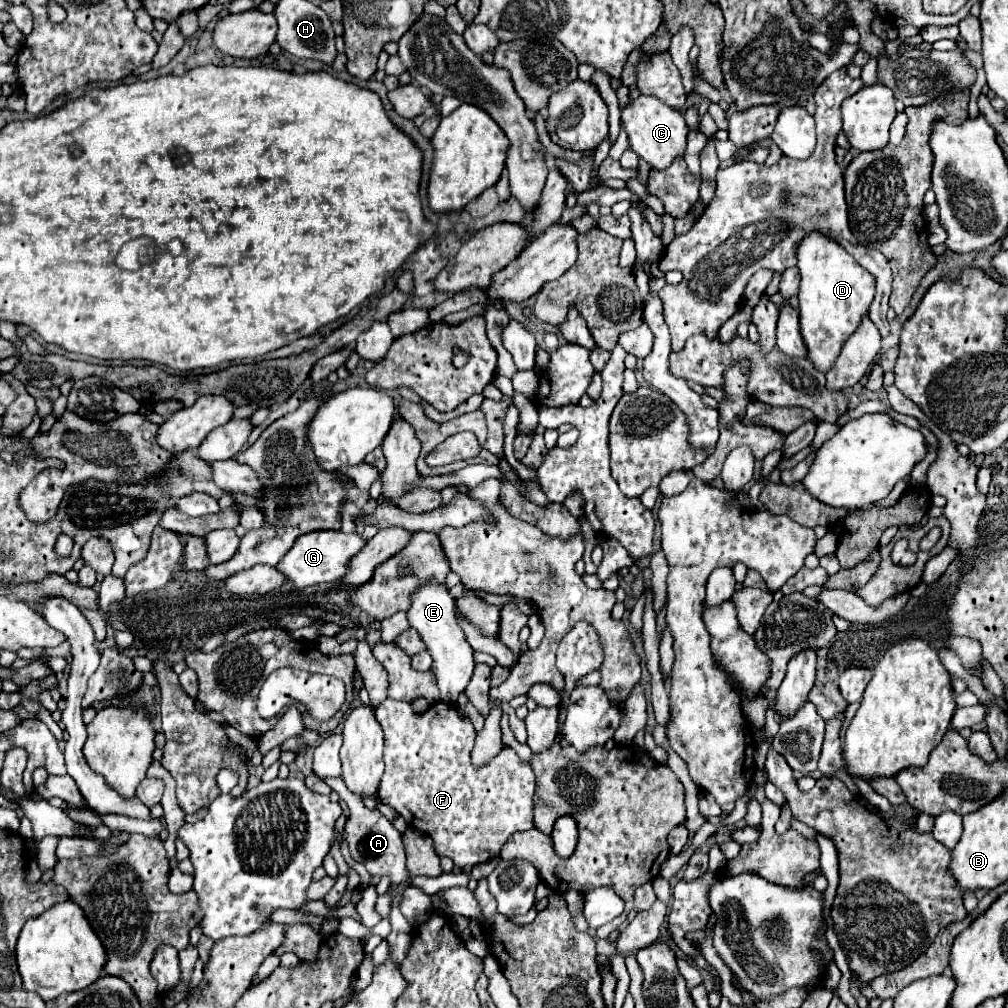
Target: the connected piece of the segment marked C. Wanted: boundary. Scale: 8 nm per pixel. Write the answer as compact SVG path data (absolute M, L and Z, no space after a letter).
M640 95L636 101L632 101L622 109L622 127L628 135L630 149L634 149L634 153L640 155L654 169L666 169L676 157L684 155L688 125L682 113L664 105L652 95L650 97Z

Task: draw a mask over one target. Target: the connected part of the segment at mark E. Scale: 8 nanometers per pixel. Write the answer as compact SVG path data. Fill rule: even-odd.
M426 581L414 595L412 595L412 607L408 611L410 627L414 627L428 653L432 655L432 673L436 675L436 683L440 689L442 701L456 701L460 693L464 693L466 685L470 683L472 671L474 671L474 649L464 637L462 627L456 621L456 607L454 599L450 597L448 589L444 585L438 585L436 581Z

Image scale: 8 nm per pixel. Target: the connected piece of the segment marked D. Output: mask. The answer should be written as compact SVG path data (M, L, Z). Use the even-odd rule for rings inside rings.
M808 233L798 249L798 269L800 269L800 333L808 349L808 359L822 373L828 373L842 351L848 337L860 327L862 319L868 315L870 303L874 299L874 275L866 273L846 249L830 241L820 233Z

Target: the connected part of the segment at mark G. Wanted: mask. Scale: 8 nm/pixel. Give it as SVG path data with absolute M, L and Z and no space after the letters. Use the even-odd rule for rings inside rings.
M320 529L320 531L304 533L302 537L298 537L294 547L282 557L282 561L278 561L276 567L298 589L318 585L318 583L334 583L336 579L340 579L346 573L348 559L352 555L356 555L364 545L366 545L366 541L358 533L348 535L348 533L342 533L342 531Z

